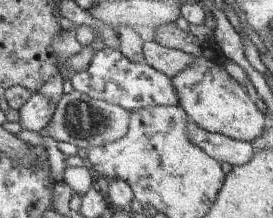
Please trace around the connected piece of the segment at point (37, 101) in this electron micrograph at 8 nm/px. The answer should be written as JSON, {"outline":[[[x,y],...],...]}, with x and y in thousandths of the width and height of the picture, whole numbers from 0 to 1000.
{"outline":[[[139,422],[121,427],[110,459],[70,505],[70,564],[81,592],[150,610],[183,564],[205,495],[209,486],[194,463],[176,463],[176,450],[139,431]]]}

